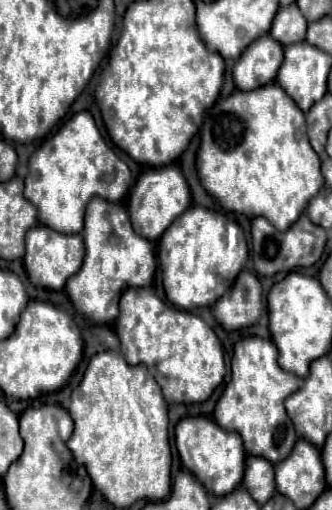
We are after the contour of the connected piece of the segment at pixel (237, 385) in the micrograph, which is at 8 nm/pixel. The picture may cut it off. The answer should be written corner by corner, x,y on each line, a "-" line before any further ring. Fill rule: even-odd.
249,336
235,344
231,358
231,382
217,400
213,418
223,430
237,432
243,438
247,454
263,456
275,464
289,456
297,440
283,402
289,394
299,390
299,378
279,368
277,348
273,346
275,344
271,340
263,340
259,336

